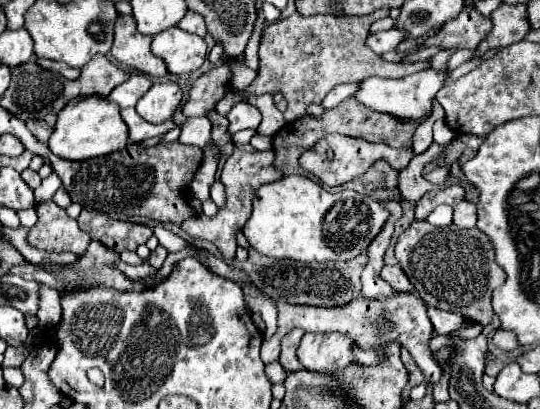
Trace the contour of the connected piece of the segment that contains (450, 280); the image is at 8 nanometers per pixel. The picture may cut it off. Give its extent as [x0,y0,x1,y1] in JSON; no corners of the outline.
[395,220,505,326]

